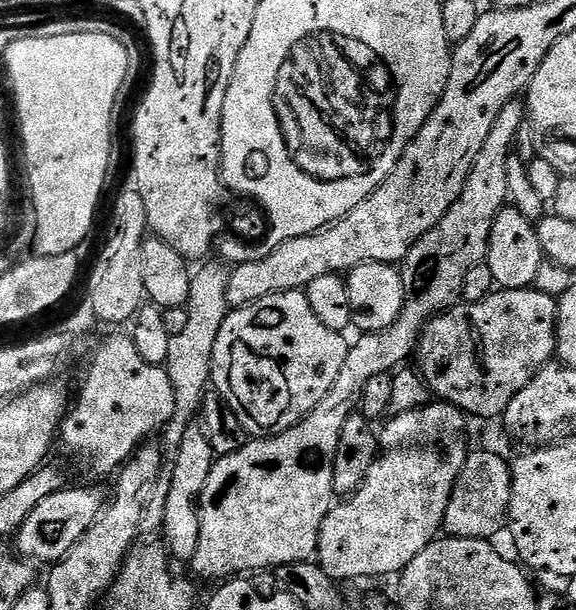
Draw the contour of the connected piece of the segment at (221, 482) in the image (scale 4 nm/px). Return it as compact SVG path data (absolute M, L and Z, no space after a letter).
M511 101L501 108L501 114L493 124L493 132L489 132L489 140L485 140L475 166L461 188L461 196L457 196L449 212L441 216L438 224L424 238L415 241L401 263L405 288L401 316L389 328L360 333L359 339L348 345L345 364L341 364L341 373L337 380L333 380L333 388L329 388L329 392L321 396L321 404L317 404L317 408L313 408L309 416L305 416L293 428L272 438L248 441L237 452L216 457L215 467L209 472L209 480L205 484L203 495L199 497L201 532L197 540L197 552L189 564L190 569L195 569L196 579L223 580L228 576L238 575L235 574L238 570L274 571L281 566L292 566L294 562L312 561L316 557L321 524L337 498L333 488L333 464L337 456L337 444L341 440L341 428L345 428L345 420L360 405L365 384L373 380L373 376L391 374L400 369L406 363L403 361L410 354L412 357L416 353L419 335L424 326L435 315L456 305L457 299L463 293L463 281L469 268L480 265L486 259L491 222L509 202L507 160L512 157L515 137L524 121L525 106L522 101Z

